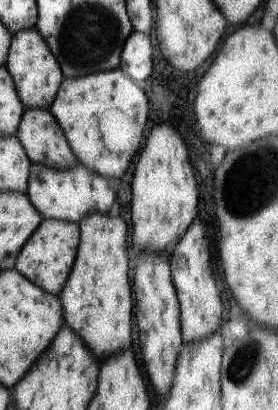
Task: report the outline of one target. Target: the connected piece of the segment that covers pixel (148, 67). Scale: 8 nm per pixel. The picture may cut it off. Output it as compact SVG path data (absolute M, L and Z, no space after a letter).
M134 31L124 43L120 68L132 80L146 80L154 70L154 46L150 36Z

